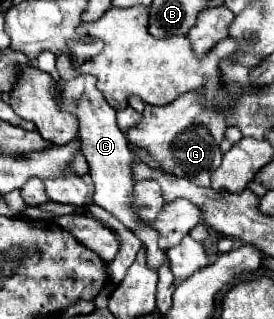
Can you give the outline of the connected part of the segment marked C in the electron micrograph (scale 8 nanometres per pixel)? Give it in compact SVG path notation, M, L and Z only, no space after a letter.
M78 75L70 81L64 81L64 79L54 81L54 89L56 89L60 107L78 119L78 139L82 143L82 153L88 159L90 175L96 185L90 201L94 205L100 205L108 213L112 213L118 221L122 221L144 243L148 253L148 265L152 269L158 269L164 263L166 253L158 249L158 233L152 231L150 225L146 225L142 219L138 219L138 215L134 215L134 209L130 203L130 195L134 189L134 177L130 169L132 153L128 149L126 135L116 125L116 109L110 107L104 95L98 91L94 75Z

